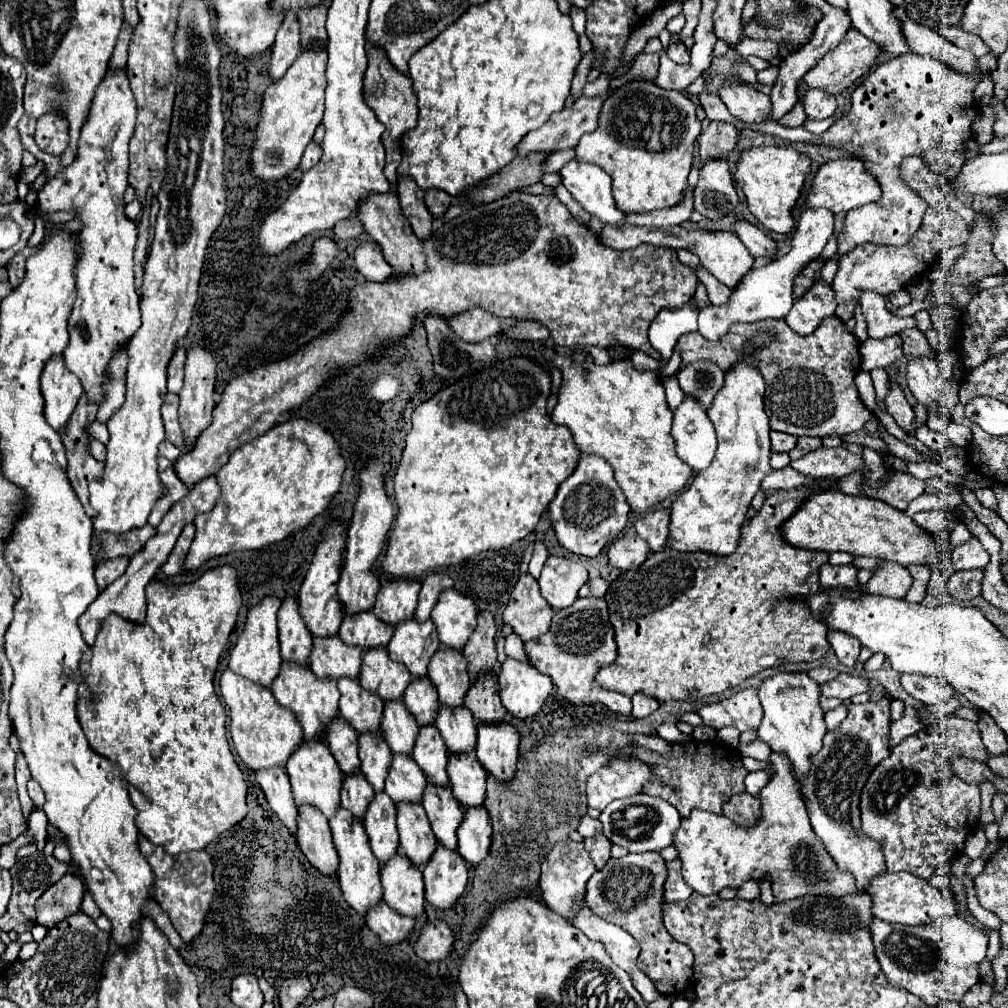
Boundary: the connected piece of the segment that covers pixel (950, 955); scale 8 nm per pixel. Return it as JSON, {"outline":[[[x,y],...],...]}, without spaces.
{"outline":[[[961,916],[937,918],[931,924],[903,926],[879,918],[871,920],[871,936],[877,962],[895,988],[903,988],[927,1006],[939,1006],[943,1000],[957,1000],[979,982],[979,962],[987,954],[987,934],[965,922]]]}

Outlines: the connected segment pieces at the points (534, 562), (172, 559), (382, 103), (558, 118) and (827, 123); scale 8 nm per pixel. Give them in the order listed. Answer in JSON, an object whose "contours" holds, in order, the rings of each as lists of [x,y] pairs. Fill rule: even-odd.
{"contours":[[[[537,542],[537,544],[535,544],[535,554],[533,554],[531,562],[529,562],[529,576],[533,576],[533,578],[537,580],[541,568],[543,568],[543,564],[545,564],[545,560],[547,560],[547,548],[545,548],[543,542]]],[[[193,524],[185,526],[181,536],[179,536],[179,540],[177,540],[177,544],[175,544],[175,548],[173,548],[173,552],[171,552],[171,556],[167,558],[167,562],[161,568],[163,574],[173,576],[173,574],[181,574],[183,572],[183,562],[185,562],[189,546],[193,542],[193,536],[195,536],[195,526]]],[[[365,40],[365,52],[369,58],[369,66],[365,72],[365,102],[377,114],[379,122],[385,126],[385,132],[383,132],[383,144],[387,150],[385,176],[389,182],[397,184],[397,166],[401,162],[399,140],[407,130],[411,130],[417,124],[417,98],[415,98],[411,80],[405,74],[399,74],[399,70],[395,70],[395,66],[387,62],[387,56],[383,54],[383,50],[375,50],[375,46],[371,46],[371,42]]],[[[581,96],[581,98],[575,100],[573,106],[563,108],[561,112],[551,114],[551,118],[549,118],[541,128],[529,132],[529,134],[523,138],[523,142],[521,142],[519,148],[517,148],[519,156],[525,156],[525,154],[529,154],[529,152],[543,152],[543,150],[557,152],[557,150],[565,150],[565,148],[577,146],[583,134],[595,130],[597,122],[599,122],[599,110],[603,108],[603,102],[605,102],[603,96],[593,96],[593,98]]],[[[837,116],[827,118],[827,120],[823,120],[823,122],[811,122],[811,120],[807,120],[807,122],[805,122],[805,128],[807,128],[809,132],[813,132],[813,134],[823,134],[825,130],[831,128],[831,124],[835,124],[835,120],[837,120]]]]}

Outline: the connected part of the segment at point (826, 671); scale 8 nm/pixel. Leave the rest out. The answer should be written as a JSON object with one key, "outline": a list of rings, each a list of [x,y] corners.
{"outline":[[[813,668],[813,670],[809,670],[807,672],[817,684],[825,684],[825,682],[829,682],[829,680],[833,680],[833,678],[837,678],[837,670],[831,670],[831,668]]]}

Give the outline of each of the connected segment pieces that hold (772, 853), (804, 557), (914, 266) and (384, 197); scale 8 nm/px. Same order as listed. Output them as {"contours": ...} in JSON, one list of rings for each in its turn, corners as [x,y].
{"contours":[[[[771,752],[769,764],[773,770],[773,778],[759,792],[761,816],[755,826],[739,826],[723,814],[693,810],[689,814],[689,818],[685,818],[681,822],[679,830],[675,830],[673,846],[679,852],[679,858],[683,862],[681,872],[683,872],[685,882],[695,892],[699,892],[703,896],[713,896],[713,894],[719,894],[723,888],[741,888],[741,884],[747,880],[759,882],[761,878],[767,876],[771,880],[771,890],[773,890],[775,902],[787,902],[787,900],[801,898],[801,896],[841,898],[847,894],[857,894],[859,890],[855,886],[855,878],[851,878],[851,874],[847,874],[835,866],[835,862],[827,854],[823,842],[819,842],[819,836],[813,832],[799,786],[795,786],[795,778],[791,778],[791,766],[787,766],[787,758],[783,758],[783,754]]],[[[817,480],[815,484],[809,486],[799,486],[793,490],[777,490],[773,494],[769,494],[759,510],[759,514],[747,524],[743,526],[743,534],[739,538],[739,546],[735,550],[735,554],[731,556],[713,556],[713,554],[703,554],[703,552],[695,552],[695,554],[681,554],[675,550],[661,550],[657,554],[651,554],[647,558],[647,562],[643,562],[643,566],[625,572],[625,576],[621,574],[615,582],[611,582],[611,588],[605,594],[605,602],[609,604],[609,620],[615,628],[615,640],[619,646],[619,654],[615,658],[615,662],[599,668],[595,682],[607,690],[613,692],[621,692],[625,696],[633,696],[635,692],[645,692],[647,696],[653,696],[661,702],[669,702],[669,700],[701,700],[709,694],[721,694],[725,690],[731,690],[735,686],[739,686],[743,680],[751,678],[753,674],[765,670],[765,668],[773,668],[775,664],[779,666],[781,662],[813,662],[819,660],[827,650],[829,650],[829,642],[827,642],[827,624],[823,622],[823,618],[819,618],[819,614],[813,614],[809,610],[809,606],[803,602],[803,598],[815,594],[821,590],[819,586],[819,566],[823,566],[829,560],[827,552],[817,552],[817,550],[803,550],[803,548],[795,548],[791,544],[787,544],[781,536],[781,526],[787,518],[791,518],[795,514],[795,510],[801,506],[801,502],[805,502],[811,494],[815,492],[823,492],[823,490],[835,490],[837,488],[837,480]]],[[[907,156],[899,170],[901,170],[905,184],[927,202],[927,212],[923,216],[921,228],[911,236],[911,242],[907,242],[903,246],[863,244],[839,260],[839,270],[833,280],[833,290],[835,290],[837,302],[839,302],[835,316],[841,318],[843,322],[847,322],[853,316],[855,302],[859,300],[861,292],[875,290],[883,296],[897,292],[897,290],[905,288],[905,284],[911,282],[913,278],[919,278],[925,272],[929,272],[933,268],[933,264],[937,262],[939,254],[943,254],[951,246],[965,244],[969,238],[969,230],[967,230],[963,218],[949,208],[947,200],[943,198],[943,194],[939,190],[939,184],[937,184],[939,176],[919,156]]],[[[373,194],[369,196],[361,208],[357,210],[357,218],[363,222],[365,232],[383,248],[383,254],[387,258],[387,262],[393,266],[393,274],[395,276],[411,276],[411,274],[421,274],[427,270],[425,264],[425,252],[423,252],[423,244],[419,242],[419,238],[413,234],[409,220],[405,218],[405,214],[401,212],[399,206],[399,198],[397,194]]]]}

